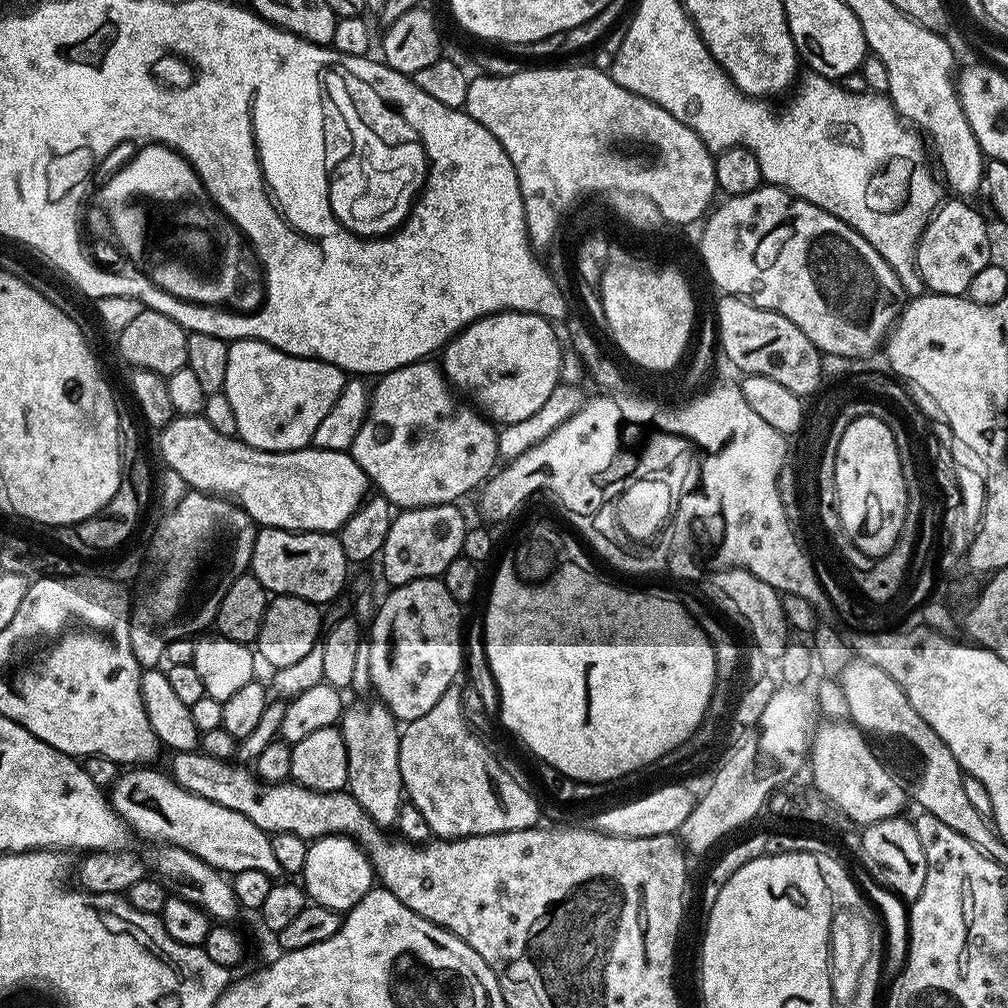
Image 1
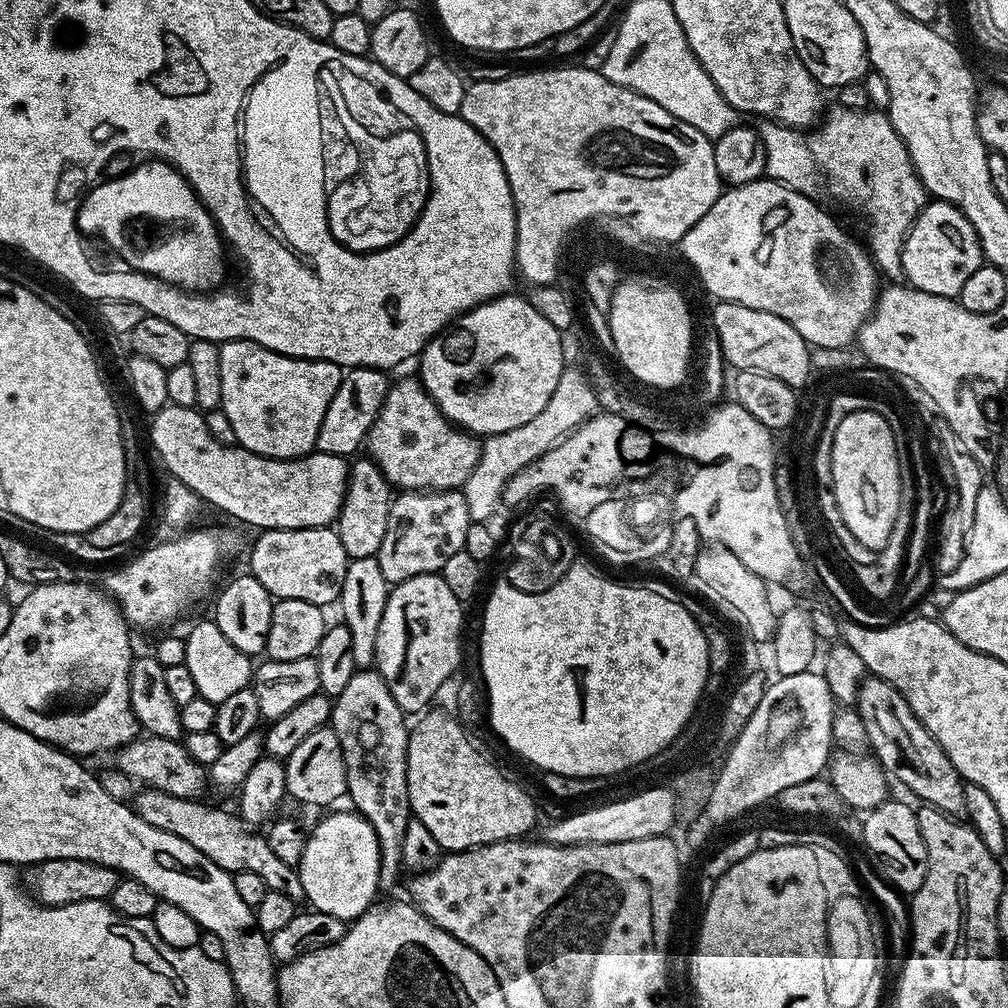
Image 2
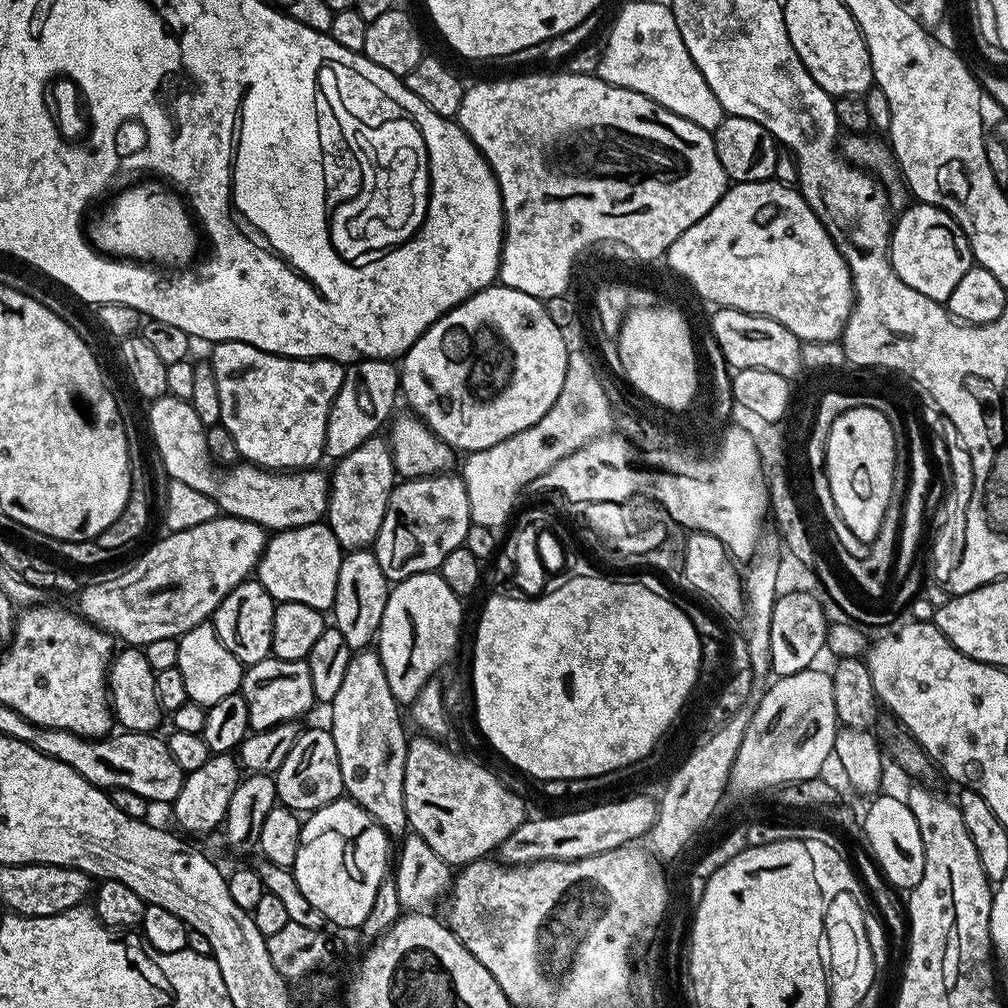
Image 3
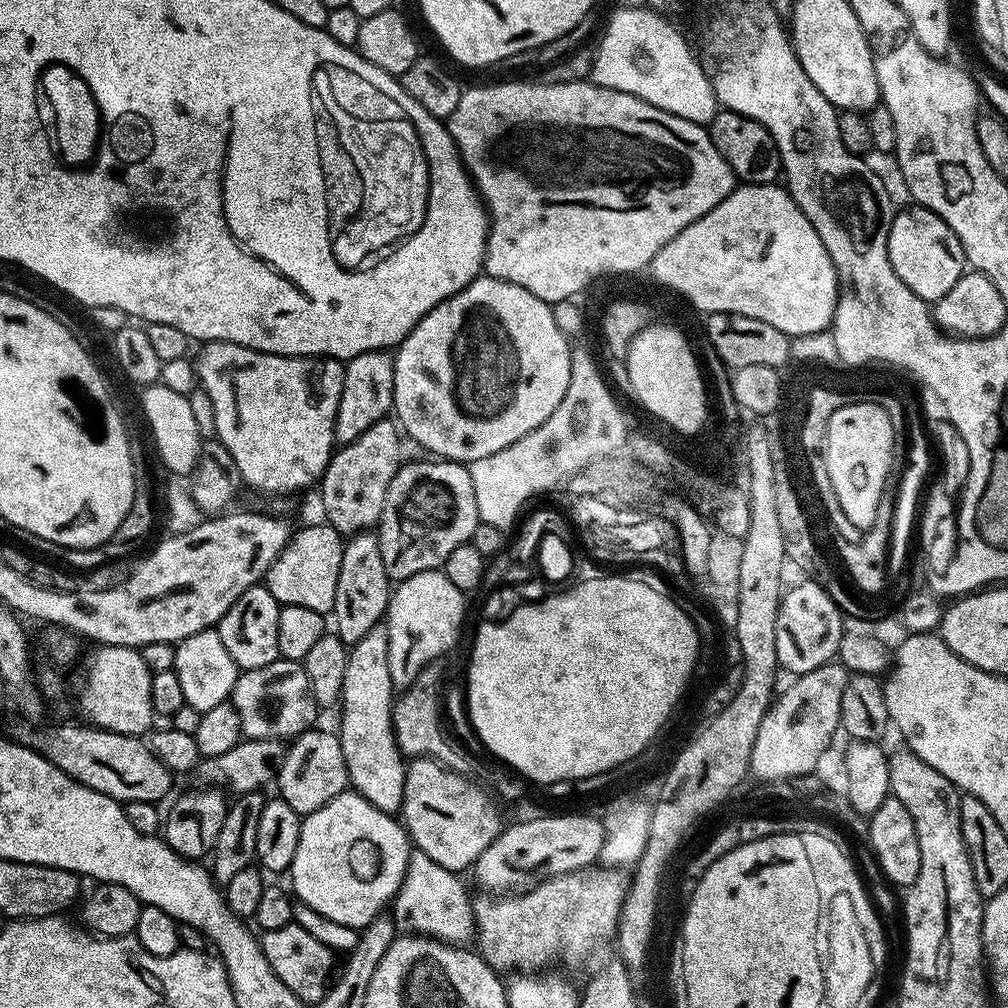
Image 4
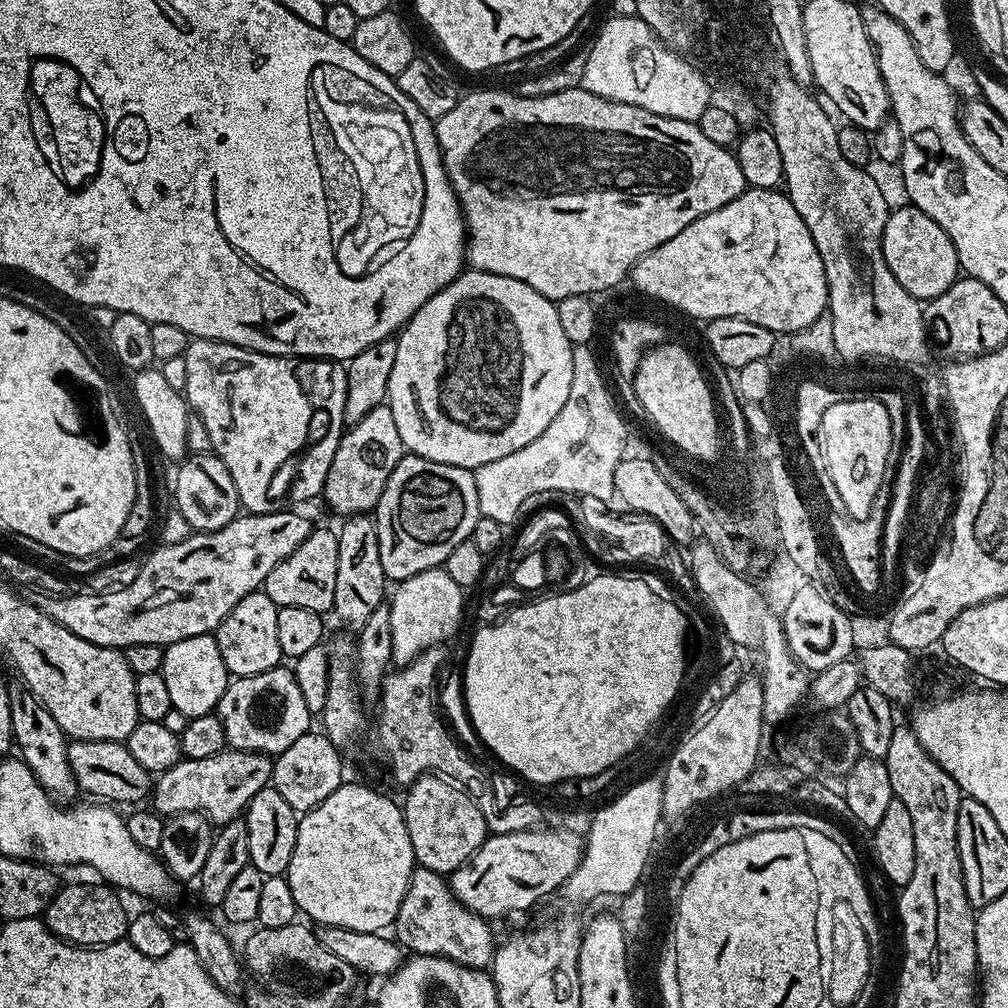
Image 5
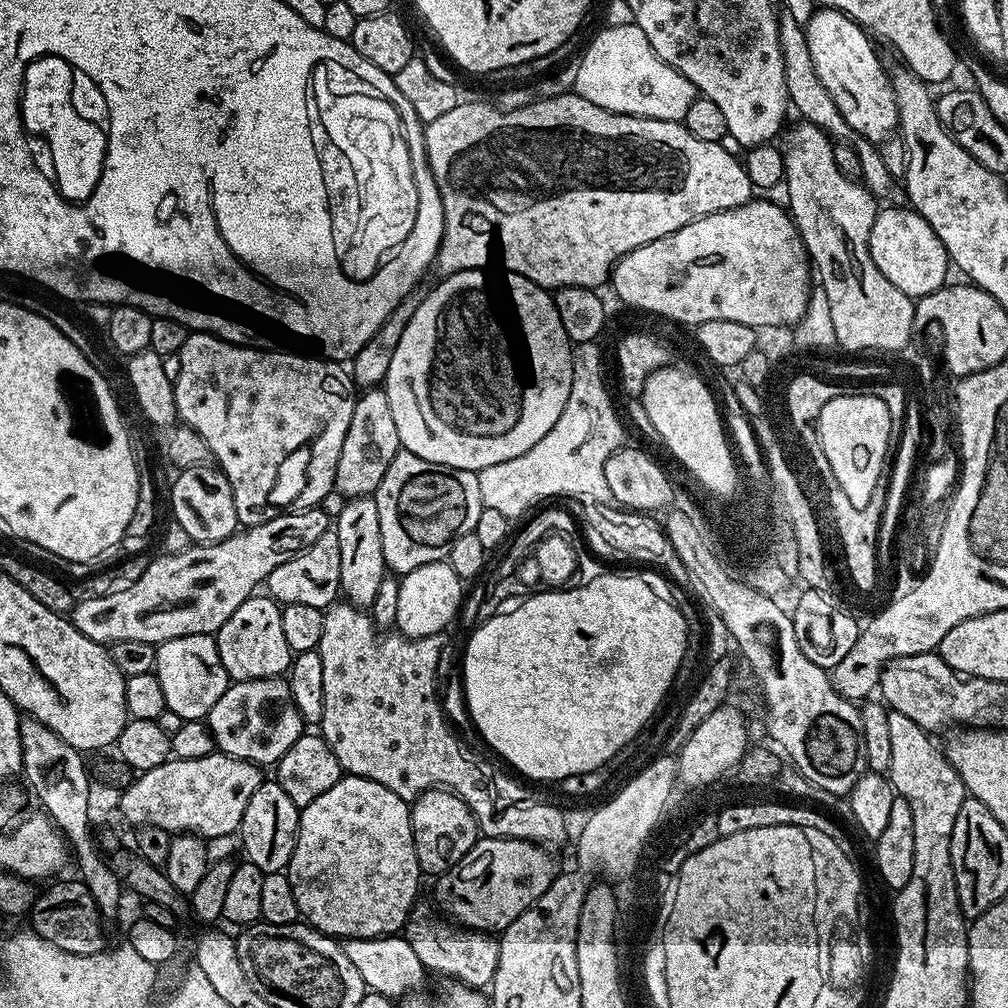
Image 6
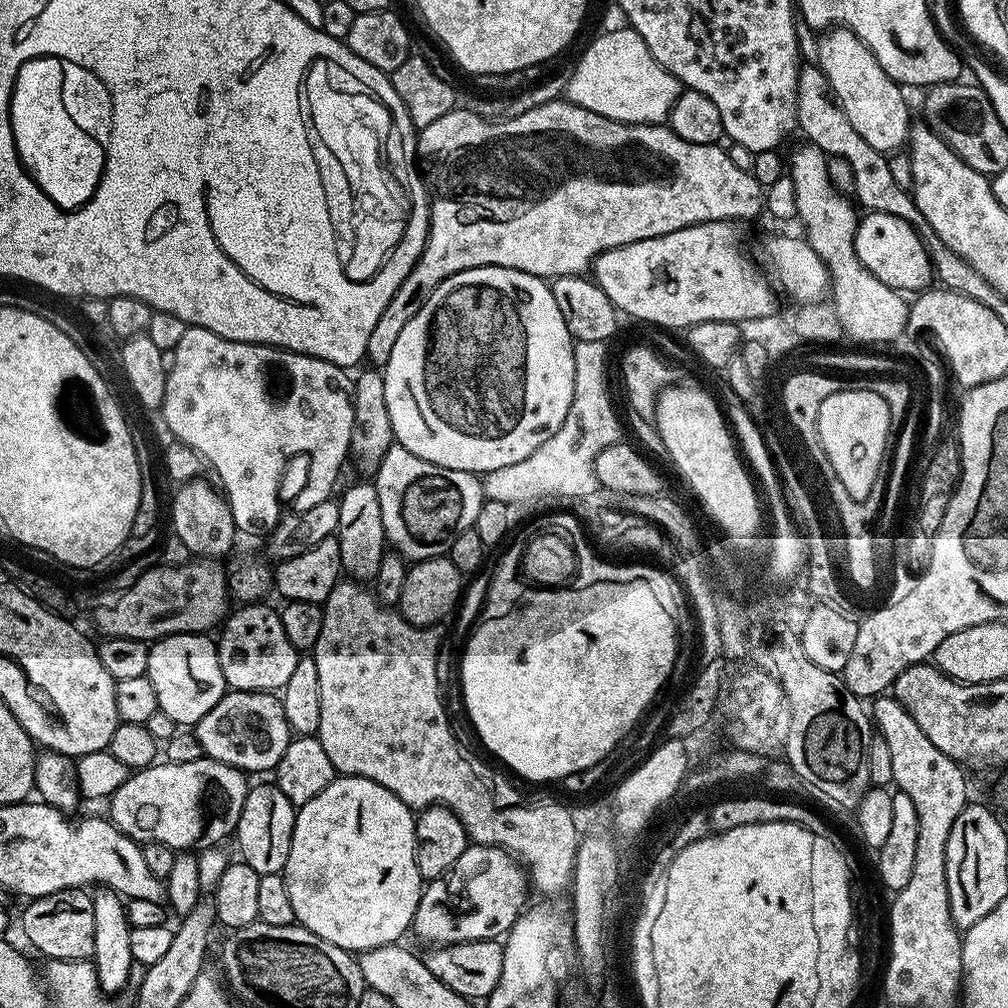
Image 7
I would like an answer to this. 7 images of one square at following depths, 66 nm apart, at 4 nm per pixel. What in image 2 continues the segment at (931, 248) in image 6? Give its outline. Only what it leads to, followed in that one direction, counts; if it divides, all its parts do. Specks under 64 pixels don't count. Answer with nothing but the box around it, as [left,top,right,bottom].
[902,199,985,297]

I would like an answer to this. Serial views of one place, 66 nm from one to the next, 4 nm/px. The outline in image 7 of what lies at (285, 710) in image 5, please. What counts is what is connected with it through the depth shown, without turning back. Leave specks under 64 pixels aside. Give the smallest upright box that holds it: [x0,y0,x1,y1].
[192,691,292,774]

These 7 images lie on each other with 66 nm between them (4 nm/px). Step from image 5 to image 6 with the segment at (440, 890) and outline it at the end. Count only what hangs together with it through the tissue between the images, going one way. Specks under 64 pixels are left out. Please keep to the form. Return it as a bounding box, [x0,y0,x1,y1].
[402,908,499,989]

